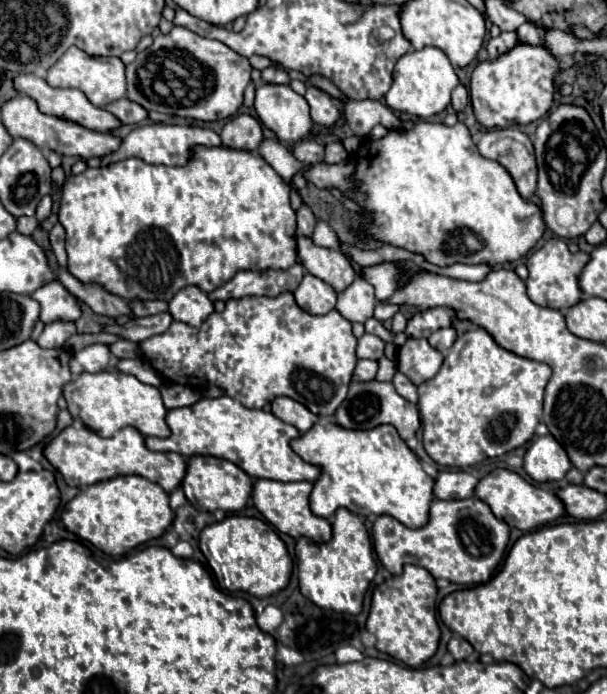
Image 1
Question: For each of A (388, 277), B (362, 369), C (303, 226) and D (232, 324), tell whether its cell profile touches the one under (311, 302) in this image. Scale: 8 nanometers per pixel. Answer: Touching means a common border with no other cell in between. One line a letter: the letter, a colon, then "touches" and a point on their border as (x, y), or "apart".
A: apart
B: apart
C: apart
D: touches (307, 310)

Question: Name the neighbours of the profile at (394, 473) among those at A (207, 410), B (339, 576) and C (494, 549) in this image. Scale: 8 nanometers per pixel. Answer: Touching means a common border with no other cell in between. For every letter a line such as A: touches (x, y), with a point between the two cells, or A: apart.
A: touches (304, 459)
B: touches (347, 510)
C: touches (405, 524)

